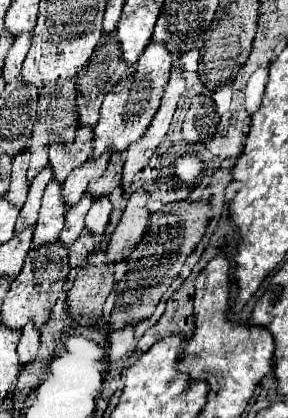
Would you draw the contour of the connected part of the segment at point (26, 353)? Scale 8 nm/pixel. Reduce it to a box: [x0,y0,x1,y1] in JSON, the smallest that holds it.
[18,322,40,364]

